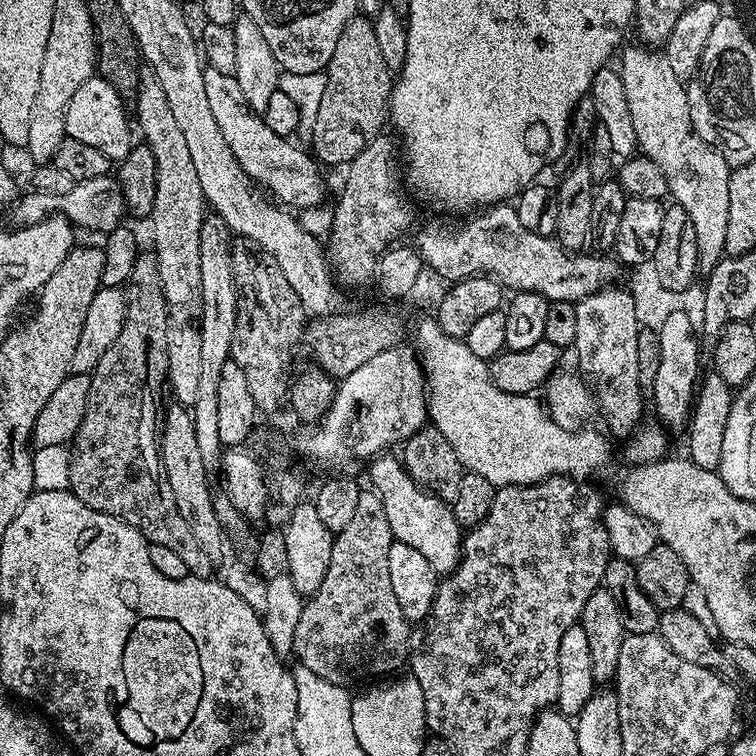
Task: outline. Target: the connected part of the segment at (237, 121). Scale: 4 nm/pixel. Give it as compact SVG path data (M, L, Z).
M205 67L204 81L210 110L244 173L269 193L272 191L271 195L289 209L303 210L323 205L324 180L320 177L321 165L308 152L306 154L298 145L291 144L293 141L289 137L274 134L274 130L266 126L263 115L256 113L246 102L246 98L242 98L242 89L238 87L235 76Z

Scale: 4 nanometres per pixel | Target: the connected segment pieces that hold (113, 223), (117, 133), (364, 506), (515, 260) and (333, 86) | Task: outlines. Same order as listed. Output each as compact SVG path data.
M109 174L102 178L90 178L81 180L70 193L64 196L51 196L48 193L40 193L28 190L21 195L14 205L16 212L16 224L27 226L42 222L46 217L53 214L64 216L77 229L89 228L92 232L107 234L125 223L126 209L124 207L124 195L120 189L120 183L115 175Z
M93 74L89 80L82 82L82 86L78 86L74 98L70 98L70 106L66 110L67 139L87 142L89 146L94 146L94 150L106 154L110 162L124 160L134 146L134 128L130 123L129 109L127 112L124 104L125 97L118 94L116 87L106 82L103 76Z
M371 490L361 491L358 498L356 523L343 532L342 540L344 540L344 588L325 586L307 597L304 609L302 610L302 618L298 618L298 627L294 630L294 646L292 650L298 663L306 666L306 670L314 670L314 674L318 674L318 678L326 678L326 682L353 686L352 684L366 679L367 676L384 678L389 674L395 673L397 670L403 669L400 667L405 667L410 651L410 632L408 636L410 621L402 614L402 606L398 606L398 598L394 598L394 589L390 586L390 546L394 541L392 539L392 531L390 530L390 522L386 519L386 510L382 510L382 502L375 492Z
M511 203L493 204L469 216L472 217L460 229L451 228L448 224L428 224L416 236L416 248L420 251L418 253L419 259L427 267L429 264L442 279L448 280L447 282L465 280L468 276L483 274L491 276L492 279L513 293L533 292L534 294L542 294L550 302L557 300L558 302L575 304L577 300L599 292L602 288L615 285L617 283L616 275L622 271L621 265L615 259L609 258L607 260L604 257L607 255L584 256L588 254L568 252L555 238L533 234L530 230L526 230L526 226L522 226L515 207Z
M357 14L342 26L342 34L338 34L338 46L334 46L334 54L326 69L326 90L322 94L322 102L318 105L318 118L310 126L312 132L313 155L323 164L346 166L376 136L381 135L383 124L386 124L388 100L392 97L394 76L389 71L381 49L377 43L373 21L367 15Z

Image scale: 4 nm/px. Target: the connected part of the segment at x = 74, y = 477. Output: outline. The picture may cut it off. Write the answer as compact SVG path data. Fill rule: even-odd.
M141 255L134 262L134 270L126 285L126 318L122 326L122 334L110 342L110 350L98 358L98 366L90 373L92 385L88 409L84 415L82 426L76 437L70 441L71 456L69 458L69 489L82 503L89 504L102 514L117 516L125 520L134 530L138 530L147 538L149 544L167 546L173 554L178 554L186 565L190 576L203 580L213 579L214 561L202 546L190 534L190 526L186 526L186 518L178 514L178 506L174 502L174 494L170 494L170 482L162 479L160 466L160 441L158 439L158 417L160 412L160 391L168 383L168 326L170 305L162 290L162 278L158 272L155 255Z

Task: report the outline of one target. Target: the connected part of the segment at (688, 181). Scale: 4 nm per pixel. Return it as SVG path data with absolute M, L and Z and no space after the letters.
M648 46L639 47L625 47L619 53L621 56L620 64L618 63L620 77L626 86L626 102L630 105L630 118L634 118L636 142L639 151L648 156L650 162L658 165L662 174L666 174L671 199L680 204L690 216L690 222L693 223L693 230L697 238L699 271L707 274L724 256L726 218L729 217L730 211L730 178L733 169L730 167L728 159L715 148L711 148L694 130L694 126L690 122L688 89L685 81L680 80L678 74L674 74L674 70L670 67L670 62L665 58L663 51L653 50Z

